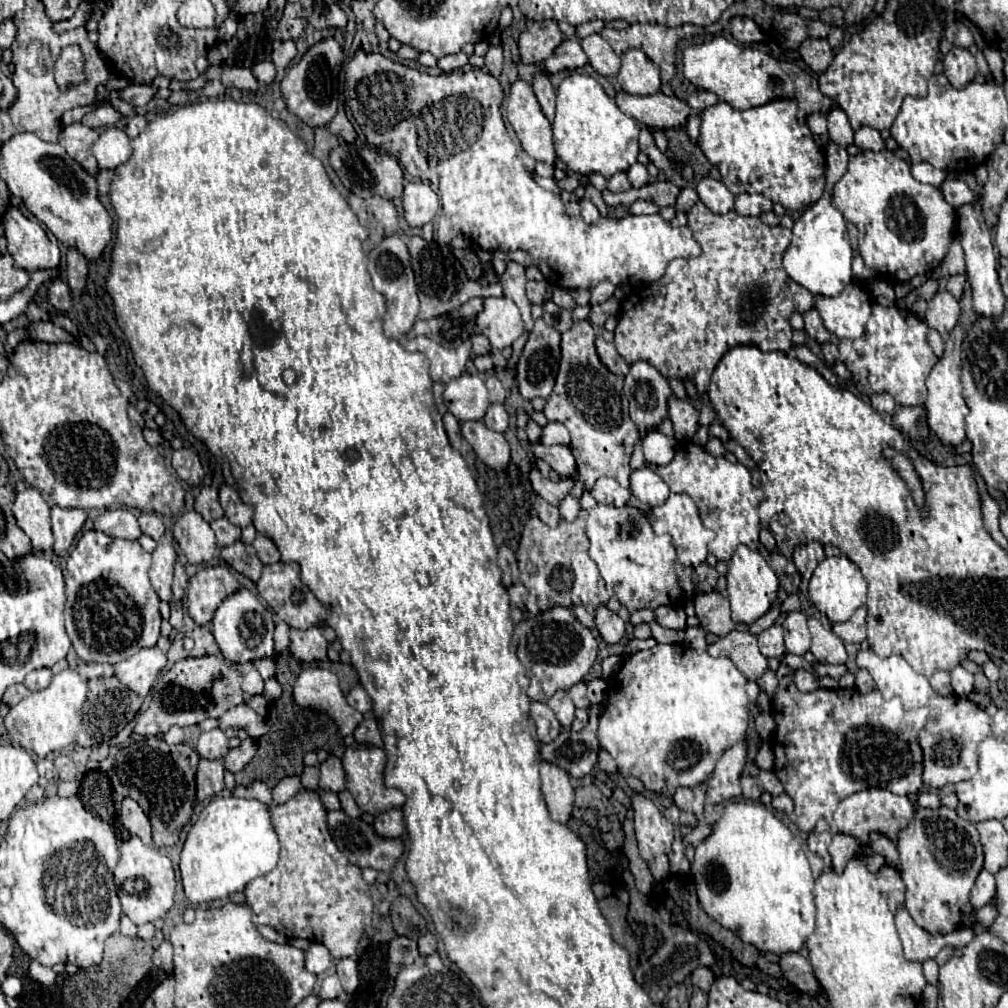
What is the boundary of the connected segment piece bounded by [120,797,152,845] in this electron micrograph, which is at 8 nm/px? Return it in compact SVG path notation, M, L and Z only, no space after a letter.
M126 797L122 801L122 805L120 805L120 821L132 835L138 835L144 845L152 845L150 821L148 821L146 813L140 809L140 805L134 799Z

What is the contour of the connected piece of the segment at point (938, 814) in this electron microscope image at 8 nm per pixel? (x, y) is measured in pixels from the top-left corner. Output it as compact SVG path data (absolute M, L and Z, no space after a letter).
M948 807L932 809L918 809L914 819L908 823L906 829L898 835L898 853L900 853L900 877L906 885L906 899L904 907L912 915L918 927L926 929L928 933L950 933L956 929L972 927L976 923L976 909L970 905L970 889L984 865L982 845L978 841L978 831L972 823L962 821L956 811Z

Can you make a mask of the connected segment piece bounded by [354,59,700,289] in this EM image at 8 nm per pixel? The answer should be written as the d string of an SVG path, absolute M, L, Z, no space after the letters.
M384 59L384 65L386 65L384 69L392 73L396 69L396 75L392 79L388 79L388 75L384 73L382 75L366 73L364 77L360 75L356 89L354 89L358 103L360 103L360 113L364 115L366 125L374 131L376 137L372 143L378 149L382 149L388 155L394 155L410 175L421 180L430 180L431 183L435 183L435 187L438 187L435 188L436 193L440 195L440 201L442 201L442 215L438 219L440 241L450 243L460 233L484 251L508 253L508 251L522 249L532 255L542 275L560 289L576 289L576 287L592 289L602 279L610 279L614 285L618 285L624 279L630 279L630 283L634 285L636 283L648 285L648 283L658 281L664 275L664 269L672 259L700 255L700 245L692 241L692 231L686 225L682 229L670 227L660 215L626 215L622 219L602 217L594 225L586 225L580 217L564 217L566 209L564 209L562 199L542 189L532 177L536 160L529 157L522 149L520 142L510 137L510 133L506 131L502 113L500 113L504 89L500 81L488 71L458 69L454 73L442 75L446 85L454 85L454 123L474 123L474 133L478 133L474 137L476 141L474 139L464 139L460 143L456 139L450 141L450 131L446 131L446 127L444 127L444 133L434 127L434 131L428 133L426 145L420 147L420 127L418 131L414 129L420 123L420 119L418 115L414 115L416 109L412 107L408 93L406 93L410 81L400 77L402 71L406 75L410 73L410 69L400 63L386 61L386 59Z

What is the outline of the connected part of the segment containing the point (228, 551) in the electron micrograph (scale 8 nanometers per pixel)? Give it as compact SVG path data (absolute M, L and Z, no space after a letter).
M236 541L234 545L228 545L222 549L222 557L228 565L232 565L238 573L250 577L252 581L258 581L262 575L262 561L258 559L252 545L246 545L242 541Z

